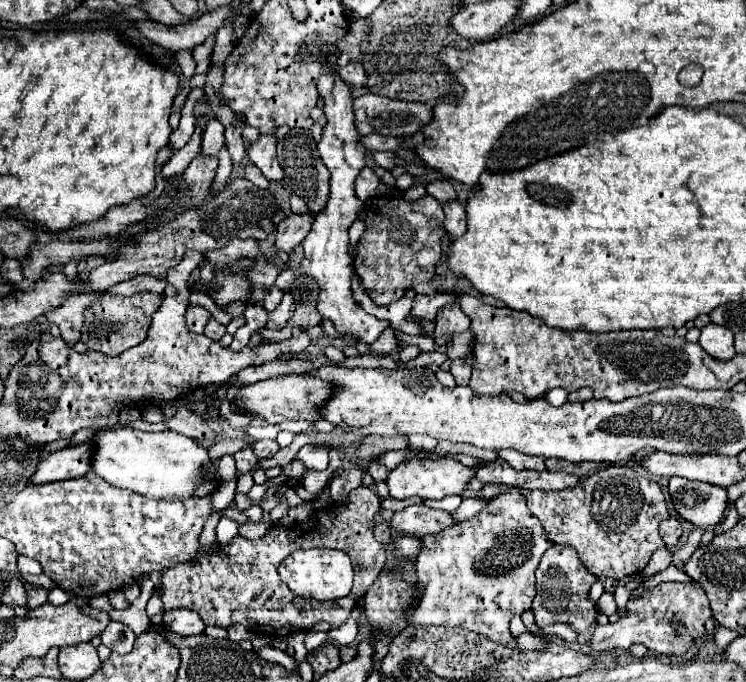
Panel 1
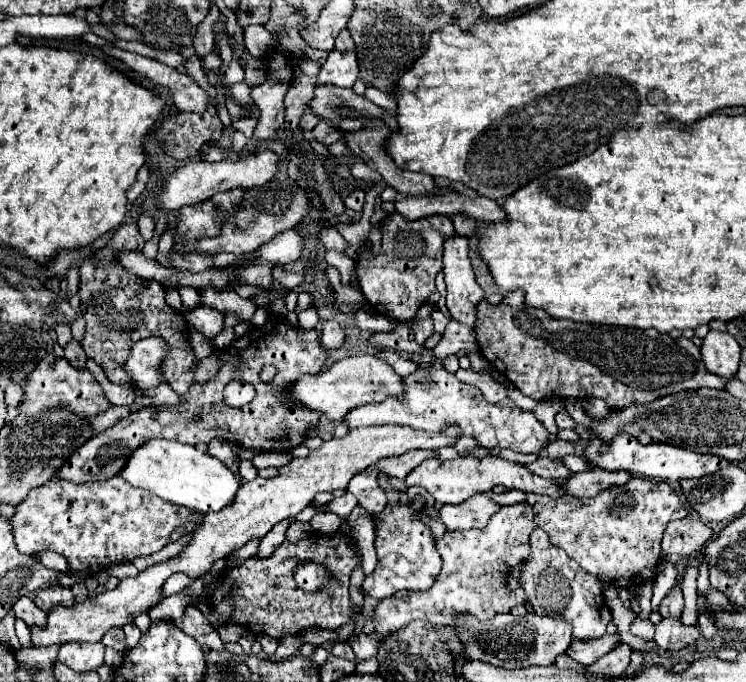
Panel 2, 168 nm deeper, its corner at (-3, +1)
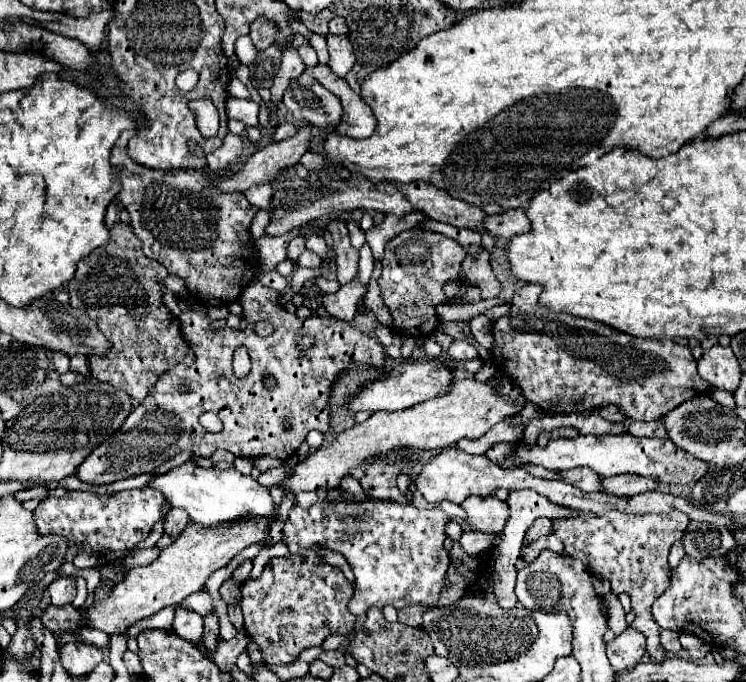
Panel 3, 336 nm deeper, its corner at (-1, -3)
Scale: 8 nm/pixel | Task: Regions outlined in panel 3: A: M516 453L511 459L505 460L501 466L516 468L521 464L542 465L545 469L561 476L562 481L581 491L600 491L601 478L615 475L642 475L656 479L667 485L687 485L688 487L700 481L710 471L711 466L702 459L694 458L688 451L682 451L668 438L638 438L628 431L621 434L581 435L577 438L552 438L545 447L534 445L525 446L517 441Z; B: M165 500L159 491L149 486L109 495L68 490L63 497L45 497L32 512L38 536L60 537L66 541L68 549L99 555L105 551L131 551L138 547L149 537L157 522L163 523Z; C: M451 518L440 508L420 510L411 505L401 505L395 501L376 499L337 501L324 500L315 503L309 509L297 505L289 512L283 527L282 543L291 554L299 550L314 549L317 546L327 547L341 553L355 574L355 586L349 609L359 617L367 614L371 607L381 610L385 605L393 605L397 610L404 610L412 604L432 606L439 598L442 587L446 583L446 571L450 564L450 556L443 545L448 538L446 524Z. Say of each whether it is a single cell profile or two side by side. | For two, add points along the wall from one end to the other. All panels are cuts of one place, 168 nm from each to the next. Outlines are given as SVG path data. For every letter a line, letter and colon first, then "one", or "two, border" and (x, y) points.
A: two, border (552, 470), (588, 466), (602, 477)
B: one
C: one

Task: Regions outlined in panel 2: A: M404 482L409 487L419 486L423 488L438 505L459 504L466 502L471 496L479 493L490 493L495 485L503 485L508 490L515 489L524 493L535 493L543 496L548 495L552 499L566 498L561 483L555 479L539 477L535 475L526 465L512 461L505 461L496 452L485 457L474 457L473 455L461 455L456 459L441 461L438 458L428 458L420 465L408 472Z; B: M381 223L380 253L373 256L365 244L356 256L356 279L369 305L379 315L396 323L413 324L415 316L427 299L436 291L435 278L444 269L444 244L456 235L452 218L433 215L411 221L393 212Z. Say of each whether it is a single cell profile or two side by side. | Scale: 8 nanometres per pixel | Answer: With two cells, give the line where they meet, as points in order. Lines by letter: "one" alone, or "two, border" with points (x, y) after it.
A: one
B: one

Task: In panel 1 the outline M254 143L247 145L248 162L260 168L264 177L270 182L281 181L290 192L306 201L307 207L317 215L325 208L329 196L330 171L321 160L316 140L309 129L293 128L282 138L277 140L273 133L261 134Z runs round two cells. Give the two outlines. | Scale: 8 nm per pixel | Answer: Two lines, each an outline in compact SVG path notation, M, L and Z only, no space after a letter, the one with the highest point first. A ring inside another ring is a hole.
M297 127L291 129L282 140L277 140L277 158L284 171L281 183L288 191L302 197L315 215L325 208L330 188L330 171L321 160L317 144L309 129Z
M273 133L261 134L259 137L254 143L247 145L246 159L258 166L268 181L282 181L284 171L277 158L277 138Z

